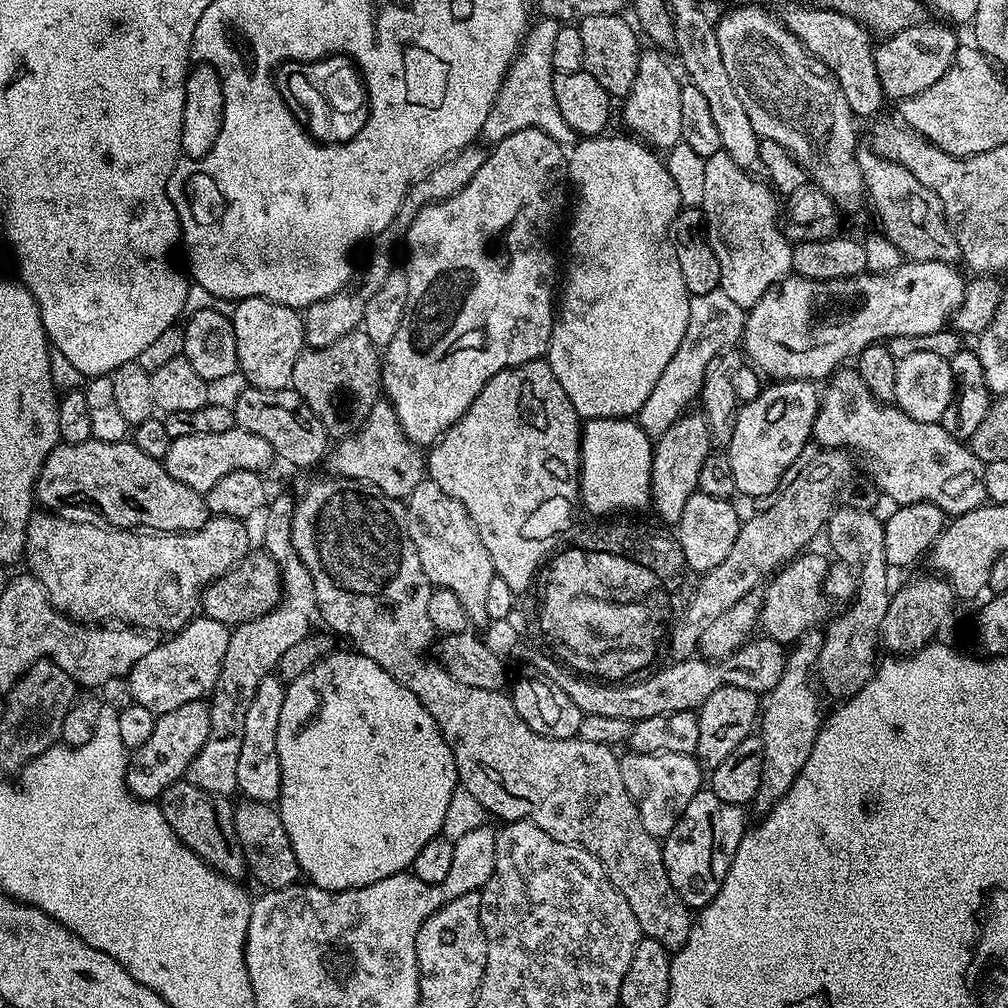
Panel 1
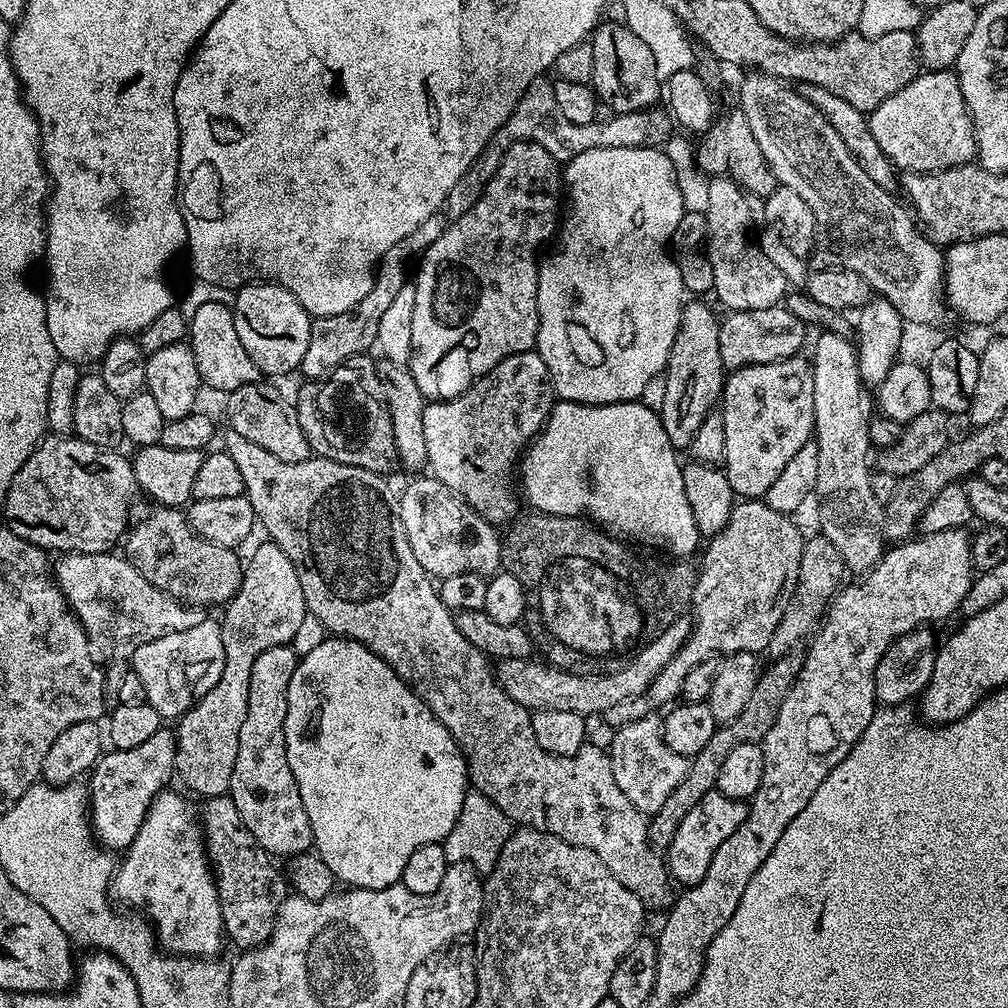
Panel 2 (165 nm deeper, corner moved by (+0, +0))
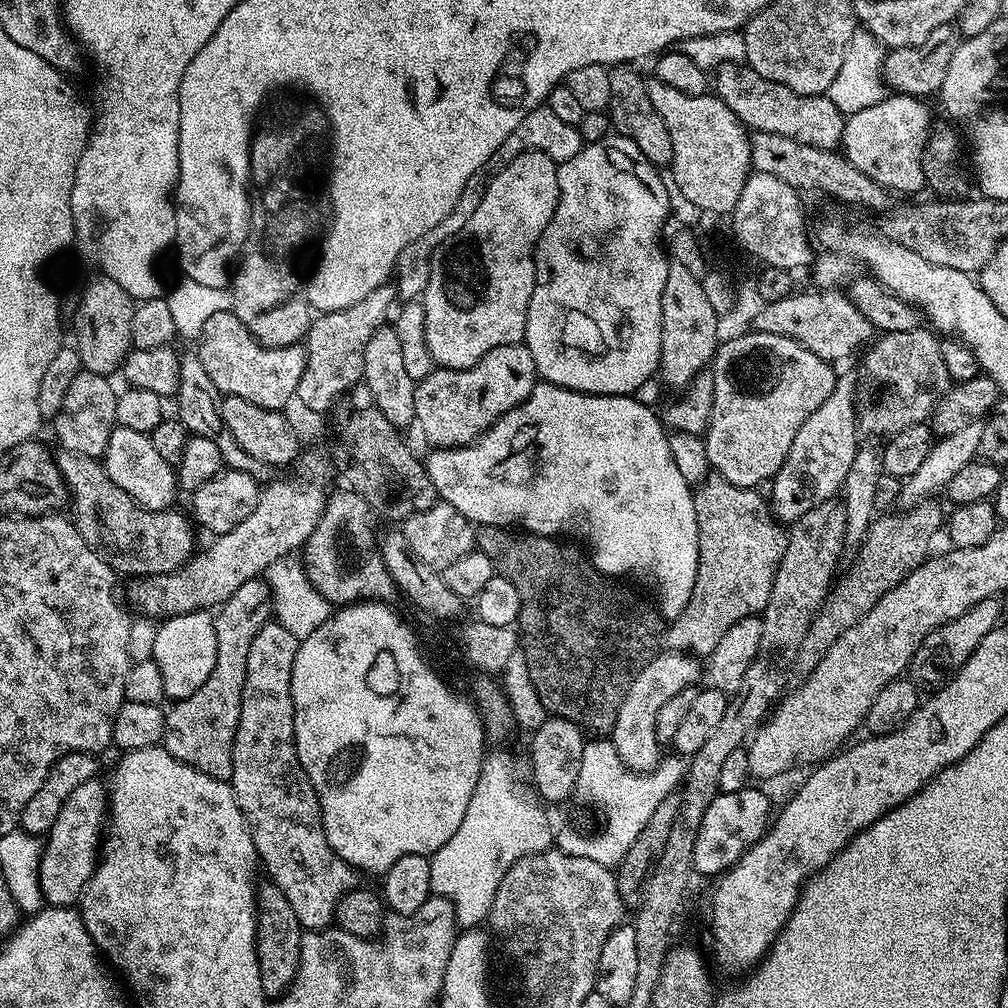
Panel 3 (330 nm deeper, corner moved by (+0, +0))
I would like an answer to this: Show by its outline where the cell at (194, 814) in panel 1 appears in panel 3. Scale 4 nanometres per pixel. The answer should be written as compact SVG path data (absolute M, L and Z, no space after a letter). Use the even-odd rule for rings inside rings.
M264 882L256 890L256 953L260 959L262 990L265 997L279 998L294 982L300 961L302 929L298 914L286 902L286 894L271 882Z

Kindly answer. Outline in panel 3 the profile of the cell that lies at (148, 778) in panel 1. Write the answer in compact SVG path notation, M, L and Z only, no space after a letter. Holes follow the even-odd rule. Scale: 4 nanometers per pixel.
M99 779L82 782L82 786L62 802L62 810L58 810L54 826L50 826L46 833L40 854L40 889L45 905L53 908L75 905L94 874L102 852L102 833L108 815L108 793L105 785L100 783Z

